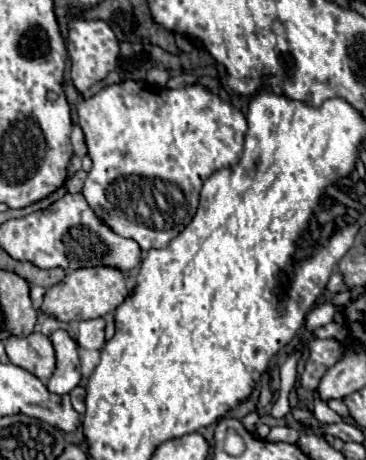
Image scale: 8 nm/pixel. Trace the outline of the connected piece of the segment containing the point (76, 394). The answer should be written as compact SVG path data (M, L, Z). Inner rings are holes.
M76 387L70 391L70 401L72 401L72 407L82 415L86 411L84 407L84 399L86 399L86 391L82 387Z

